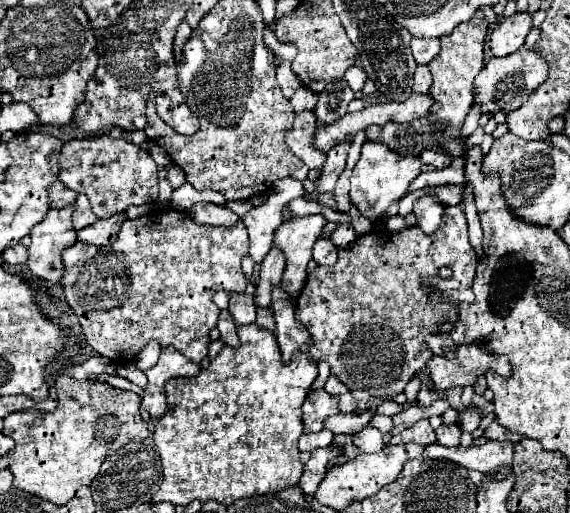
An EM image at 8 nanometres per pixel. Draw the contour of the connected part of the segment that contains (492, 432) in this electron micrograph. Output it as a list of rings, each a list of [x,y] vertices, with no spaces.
[[[493,420],[493,422],[489,424],[489,428],[485,430],[485,438],[487,438],[487,440],[509,440],[509,442],[521,442],[521,440],[523,440],[521,434],[509,432],[509,430],[503,428],[497,420]]]

